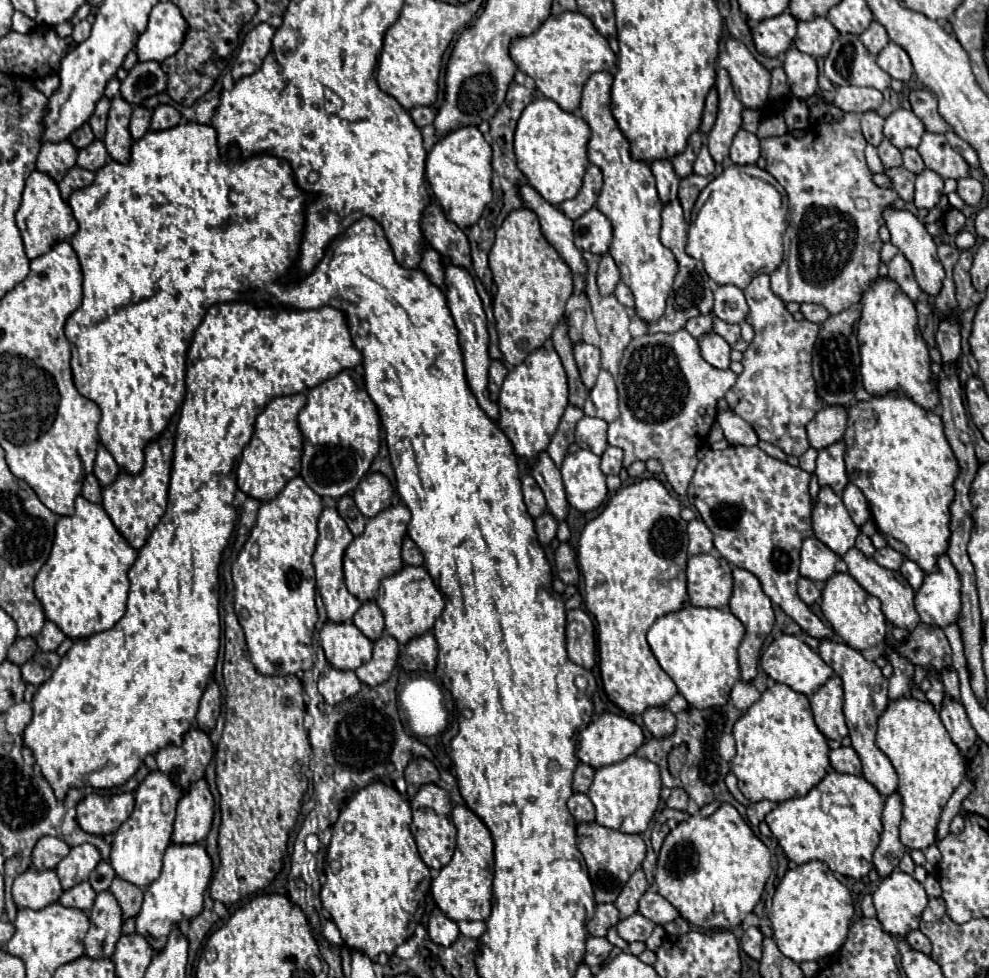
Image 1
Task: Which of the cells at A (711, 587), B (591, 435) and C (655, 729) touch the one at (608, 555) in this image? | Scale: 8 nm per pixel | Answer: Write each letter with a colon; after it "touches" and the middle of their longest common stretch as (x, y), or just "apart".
A: touches (685, 581)
B: apart
C: touches (654, 707)

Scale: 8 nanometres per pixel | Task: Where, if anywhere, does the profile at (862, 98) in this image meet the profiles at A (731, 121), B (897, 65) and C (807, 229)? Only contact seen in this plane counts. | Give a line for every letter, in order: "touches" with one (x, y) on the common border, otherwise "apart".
A: apart
B: apart
C: touches (853, 112)

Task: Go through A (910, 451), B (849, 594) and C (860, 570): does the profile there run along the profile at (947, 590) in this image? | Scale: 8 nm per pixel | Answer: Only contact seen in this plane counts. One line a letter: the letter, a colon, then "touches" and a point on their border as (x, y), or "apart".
A: touches (935, 563)
B: apart
C: touches (915, 608)

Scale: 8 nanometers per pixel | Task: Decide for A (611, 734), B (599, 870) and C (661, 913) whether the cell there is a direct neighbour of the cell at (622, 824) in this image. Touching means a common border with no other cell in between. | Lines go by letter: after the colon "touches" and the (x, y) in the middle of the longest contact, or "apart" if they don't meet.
A: touches (615, 762)
B: touches (616, 830)
C: apart

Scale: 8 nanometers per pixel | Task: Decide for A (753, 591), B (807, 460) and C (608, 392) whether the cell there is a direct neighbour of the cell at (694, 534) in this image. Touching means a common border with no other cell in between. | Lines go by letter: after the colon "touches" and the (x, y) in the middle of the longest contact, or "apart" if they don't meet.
A: apart
B: apart
C: apart

